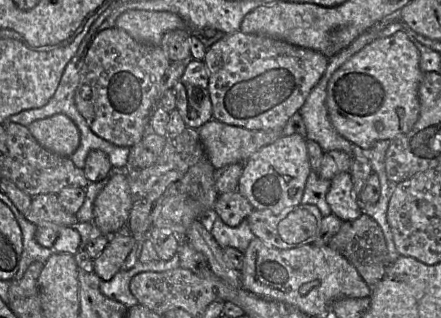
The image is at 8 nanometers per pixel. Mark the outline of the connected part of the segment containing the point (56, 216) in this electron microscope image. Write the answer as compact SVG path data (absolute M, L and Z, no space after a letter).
M39 194L32 197L31 205L24 217L35 225L48 222L57 225L80 223L76 215L68 213L63 208L56 194Z

